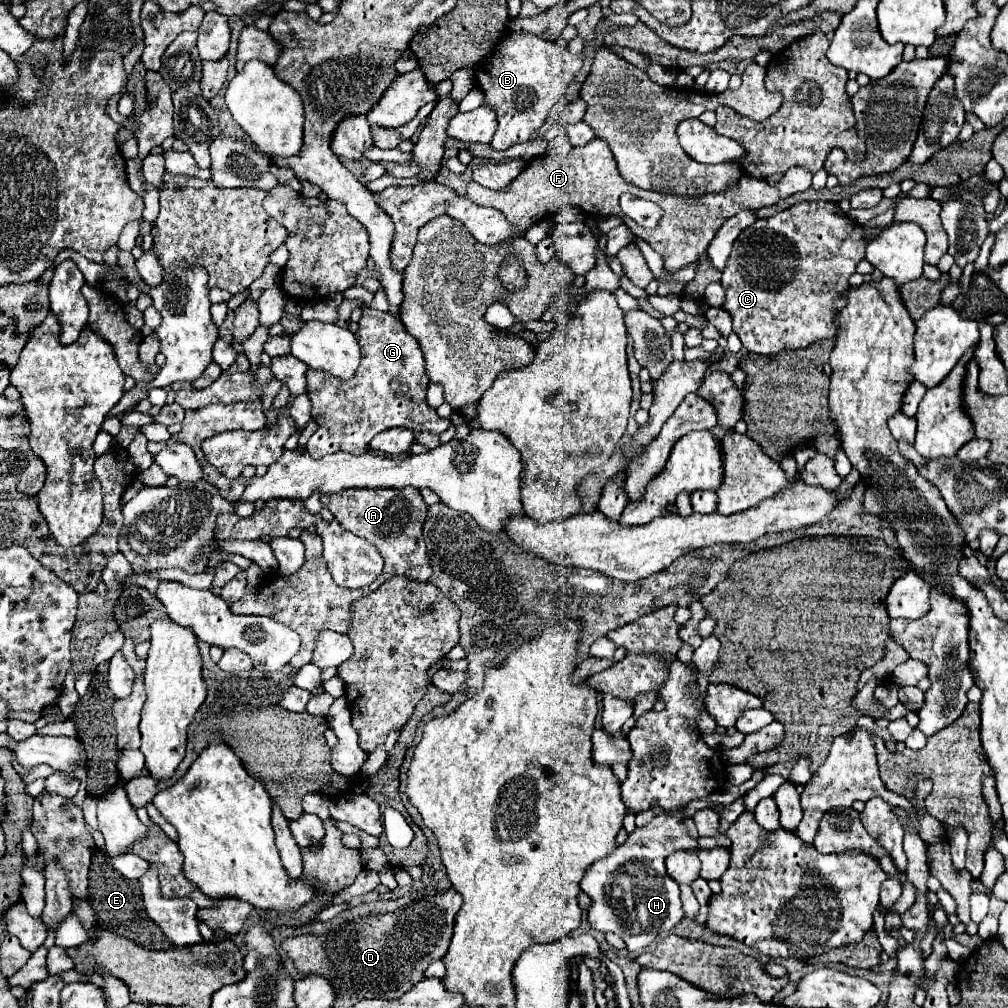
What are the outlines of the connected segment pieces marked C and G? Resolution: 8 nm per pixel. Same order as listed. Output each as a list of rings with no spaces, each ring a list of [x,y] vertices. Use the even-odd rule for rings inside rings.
[[[816,200],[816,202],[800,202],[772,218],[760,218],[756,220],[752,226],[748,226],[748,230],[744,230],[736,242],[734,242],[734,248],[732,248],[732,254],[728,258],[728,264],[722,272],[722,288],[726,290],[726,300],[724,300],[724,306],[730,314],[732,314],[732,320],[734,320],[734,332],[740,336],[742,340],[742,346],[748,350],[748,352],[756,352],[756,354],[778,354],[782,350],[796,350],[796,348],[806,348],[818,340],[824,340],[824,338],[834,338],[836,334],[836,322],[834,322],[834,314],[840,306],[844,306],[838,296],[848,288],[848,278],[852,276],[856,264],[864,258],[864,248],[866,248],[868,240],[864,238],[864,228],[860,224],[856,224],[854,220],[850,220],[840,208],[838,204],[834,202],[822,202],[822,200]]]
[[[364,310],[364,316],[358,322],[358,340],[362,340],[362,364],[354,378],[340,382],[338,378],[314,372],[306,372],[306,394],[312,402],[312,420],[318,424],[318,430],[308,440],[308,454],[324,456],[334,452],[364,454],[370,438],[374,434],[404,426],[414,432],[434,432],[442,434],[450,420],[438,418],[436,410],[426,406],[426,388],[428,376],[424,366],[424,356],[418,342],[408,336],[404,326],[396,326],[386,312]]]

